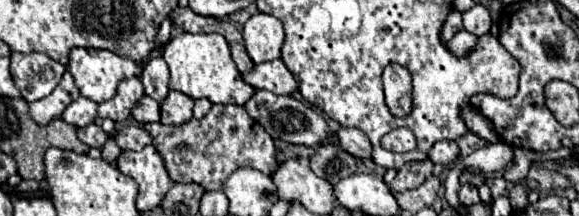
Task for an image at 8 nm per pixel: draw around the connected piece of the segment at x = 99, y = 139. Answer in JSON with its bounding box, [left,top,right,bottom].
[77,124,107,148]

